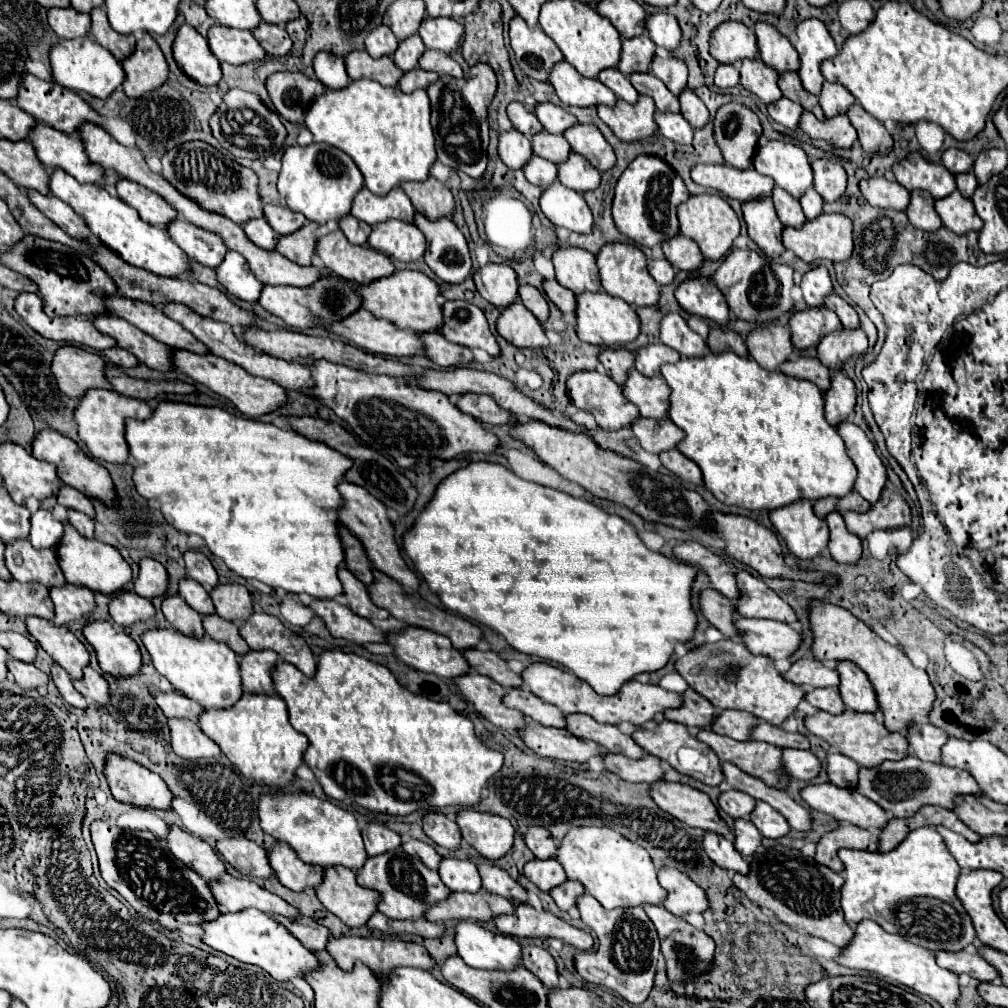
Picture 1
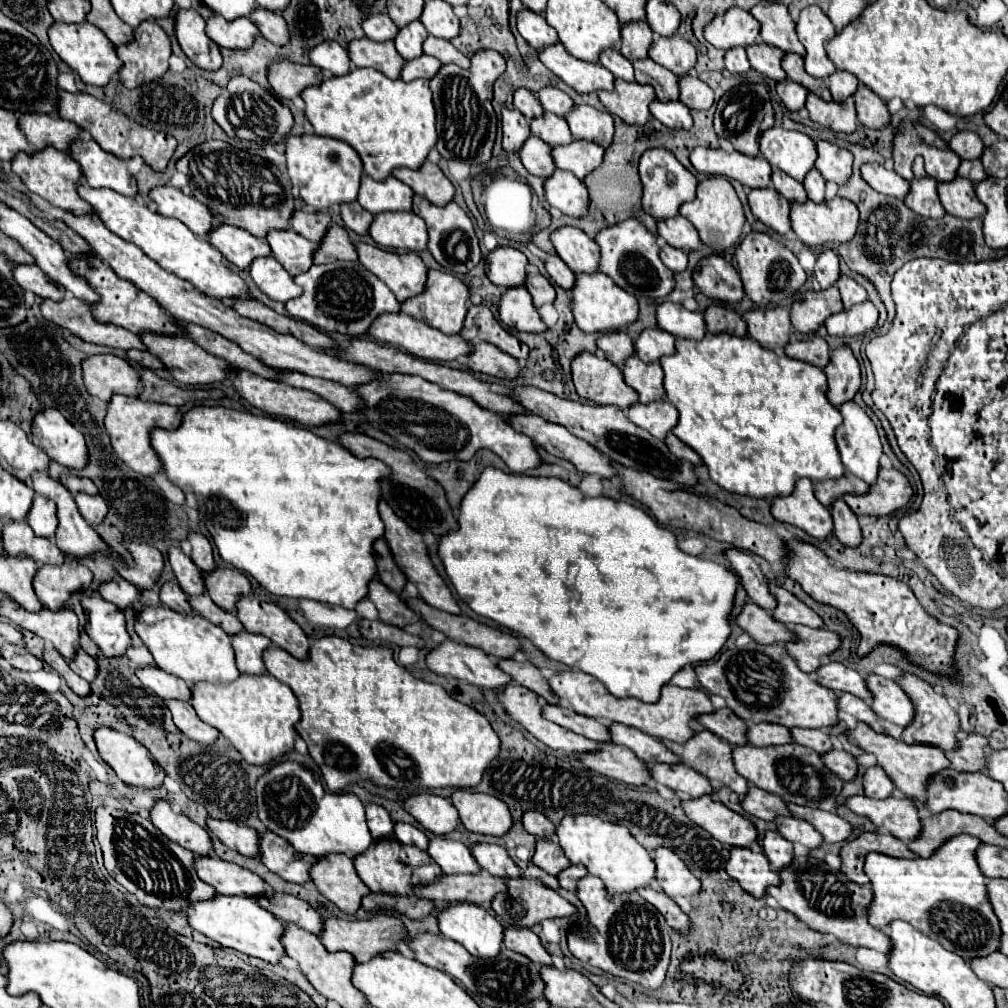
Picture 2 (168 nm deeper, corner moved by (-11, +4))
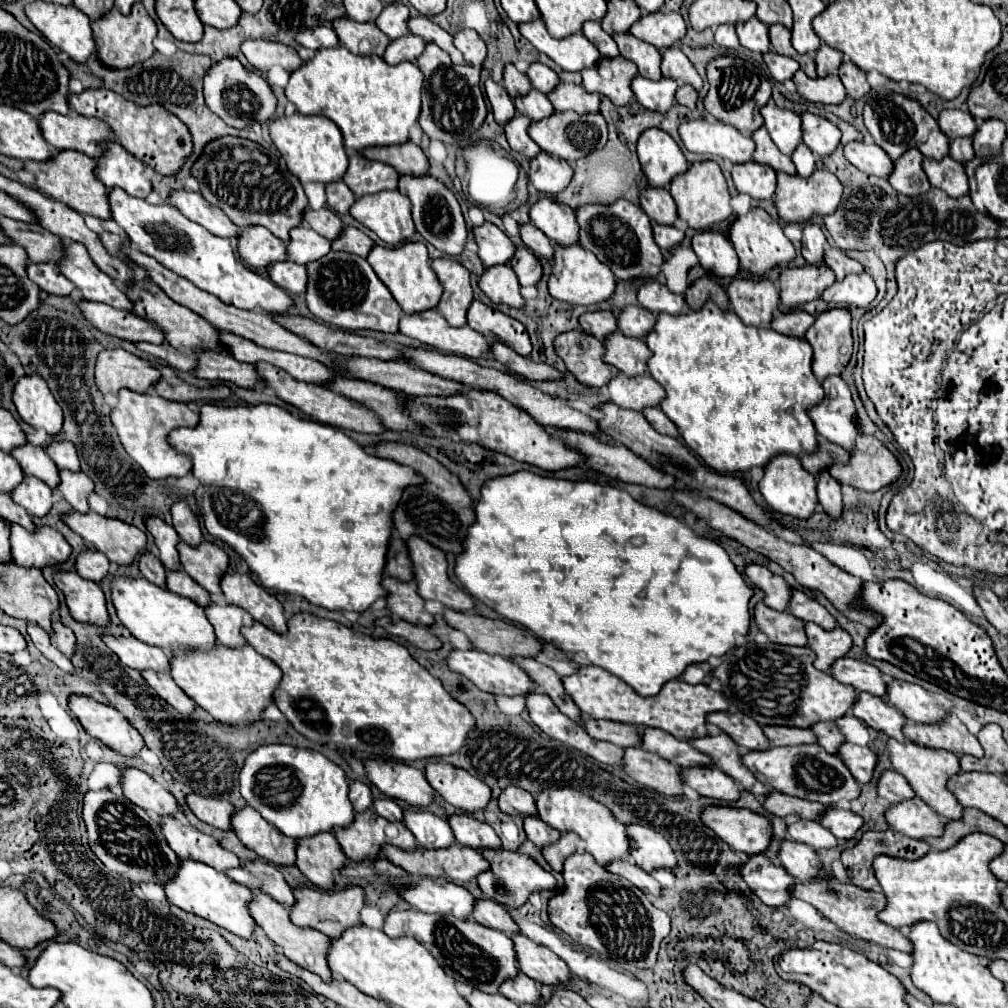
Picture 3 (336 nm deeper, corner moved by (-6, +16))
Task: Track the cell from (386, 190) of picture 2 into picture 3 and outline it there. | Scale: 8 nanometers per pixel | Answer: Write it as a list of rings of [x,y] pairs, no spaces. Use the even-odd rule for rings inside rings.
[[[350,156],[350,166],[342,178],[354,192],[354,196],[376,194],[382,190],[396,190],[400,174],[388,164],[368,160],[364,156]]]

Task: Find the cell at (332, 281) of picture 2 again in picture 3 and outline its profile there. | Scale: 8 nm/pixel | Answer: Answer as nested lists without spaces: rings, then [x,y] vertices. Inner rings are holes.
[[[330,252],[320,260],[306,264],[308,286],[306,286],[306,306],[308,310],[324,320],[346,330],[378,330],[396,332],[402,308],[388,292],[386,284],[376,276],[374,268],[366,258],[354,256],[350,252]]]

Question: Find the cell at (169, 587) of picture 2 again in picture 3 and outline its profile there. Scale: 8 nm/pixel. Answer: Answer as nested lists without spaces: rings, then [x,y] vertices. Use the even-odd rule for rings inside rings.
[[[144,554],[140,558],[140,572],[146,580],[150,580],[152,584],[160,586],[160,588],[166,588],[166,570],[162,566],[162,562],[152,556],[152,554]]]

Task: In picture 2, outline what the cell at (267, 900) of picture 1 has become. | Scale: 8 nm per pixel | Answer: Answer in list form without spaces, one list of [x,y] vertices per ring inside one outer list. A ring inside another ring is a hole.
[[[217,856],[195,858],[195,870],[203,882],[213,886],[219,894],[231,896],[271,896],[273,888],[263,882],[257,874],[233,864],[225,862]]]

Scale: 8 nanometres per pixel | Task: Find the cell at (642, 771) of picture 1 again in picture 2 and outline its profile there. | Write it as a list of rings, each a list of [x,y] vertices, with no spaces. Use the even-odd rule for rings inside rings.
[[[651,764],[651,776],[655,782],[675,790],[689,794],[691,798],[701,798],[701,796],[711,796],[715,790],[711,788],[709,780],[699,774],[697,770],[683,766],[683,764]]]

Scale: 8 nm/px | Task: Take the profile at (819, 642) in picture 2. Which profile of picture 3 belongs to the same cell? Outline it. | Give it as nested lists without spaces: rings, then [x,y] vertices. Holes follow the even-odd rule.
[[[806,622],[806,634],[808,634],[808,648],[816,654],[814,666],[818,670],[828,670],[832,662],[836,658],[842,658],[852,646],[850,634],[840,626],[836,626],[834,630],[824,630],[814,622]]]

